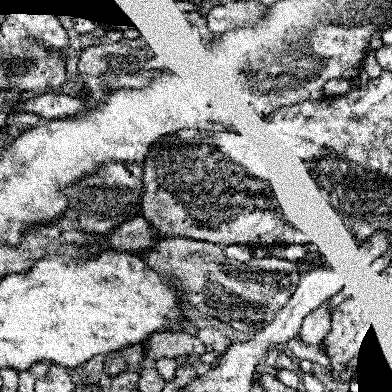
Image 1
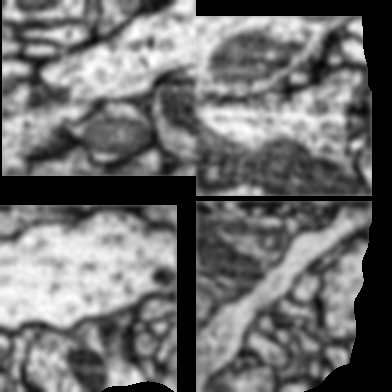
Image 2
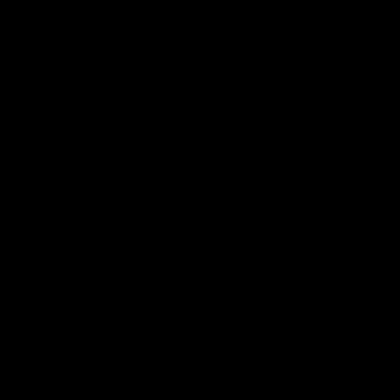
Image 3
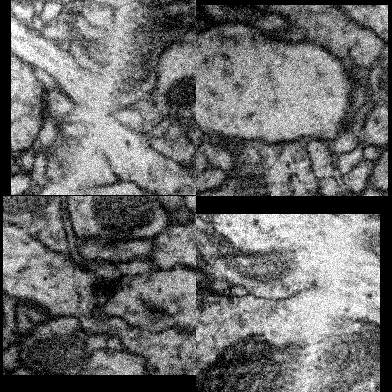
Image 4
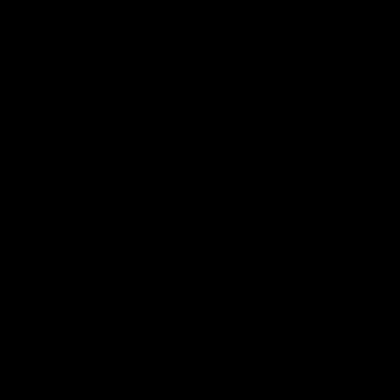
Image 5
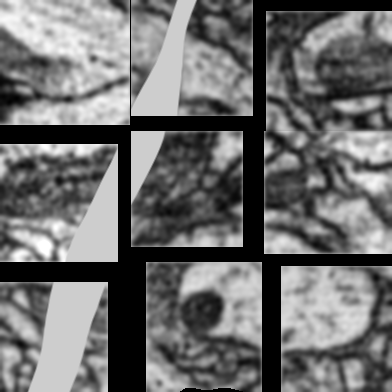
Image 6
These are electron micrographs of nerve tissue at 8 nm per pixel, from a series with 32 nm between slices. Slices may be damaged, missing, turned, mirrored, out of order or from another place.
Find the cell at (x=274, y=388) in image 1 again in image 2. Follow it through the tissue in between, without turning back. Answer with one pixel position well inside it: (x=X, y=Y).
(x=269, y=351)

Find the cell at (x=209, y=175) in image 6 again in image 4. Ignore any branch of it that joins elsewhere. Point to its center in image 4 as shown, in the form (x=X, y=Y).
(x=9, y=357)

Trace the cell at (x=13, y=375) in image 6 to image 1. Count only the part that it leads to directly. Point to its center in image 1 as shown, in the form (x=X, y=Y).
(x=315, y=328)

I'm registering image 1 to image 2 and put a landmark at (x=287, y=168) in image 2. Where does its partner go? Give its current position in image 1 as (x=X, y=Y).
(x=327, y=176)

